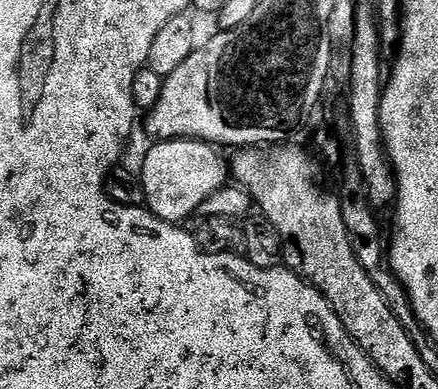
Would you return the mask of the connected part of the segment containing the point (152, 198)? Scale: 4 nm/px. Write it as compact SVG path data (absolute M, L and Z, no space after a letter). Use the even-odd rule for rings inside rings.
M169 139L163 143L155 142L154 147L142 159L142 171L140 178L143 191L146 194L145 206L157 219L163 219L165 223L175 225L185 224L189 215L198 215L202 210L204 201L212 197L228 183L228 159L223 152L213 143L204 143L201 139Z

